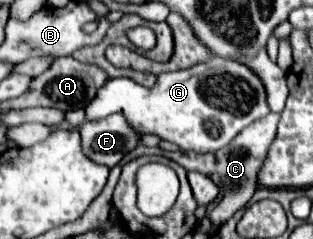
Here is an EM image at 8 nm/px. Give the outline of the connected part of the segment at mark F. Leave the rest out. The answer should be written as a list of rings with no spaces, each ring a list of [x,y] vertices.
[[[112,114],[96,122],[86,122],[80,128],[80,136],[84,154],[108,168],[116,166],[124,154],[134,150],[142,140],[142,132],[132,128],[132,124],[128,124],[128,120],[124,120],[120,114]]]

